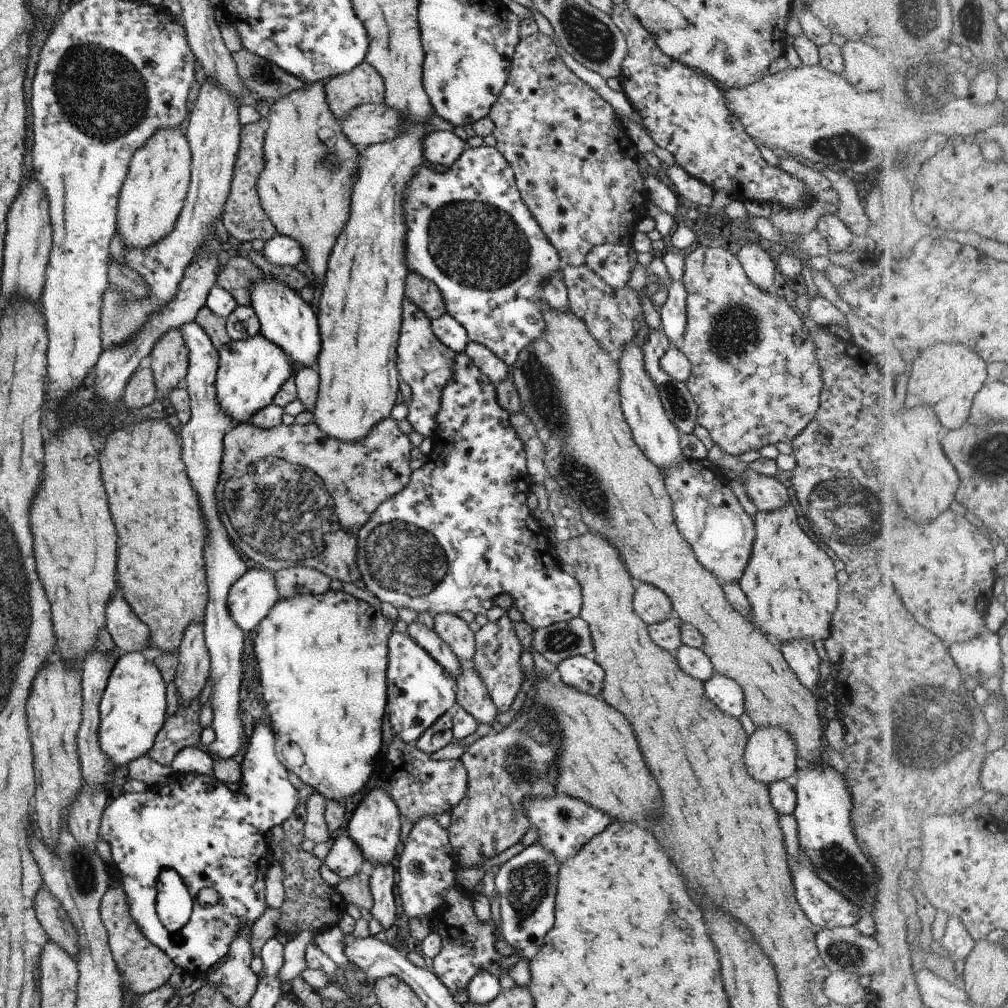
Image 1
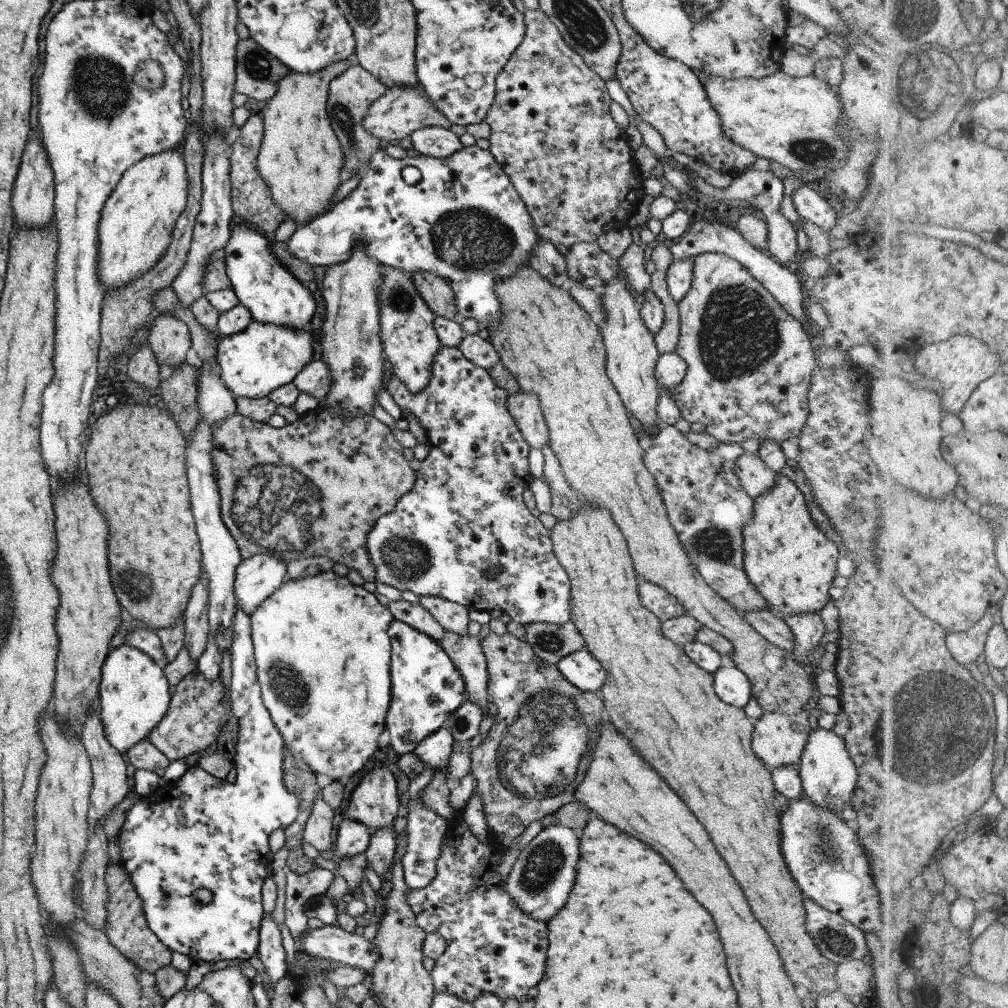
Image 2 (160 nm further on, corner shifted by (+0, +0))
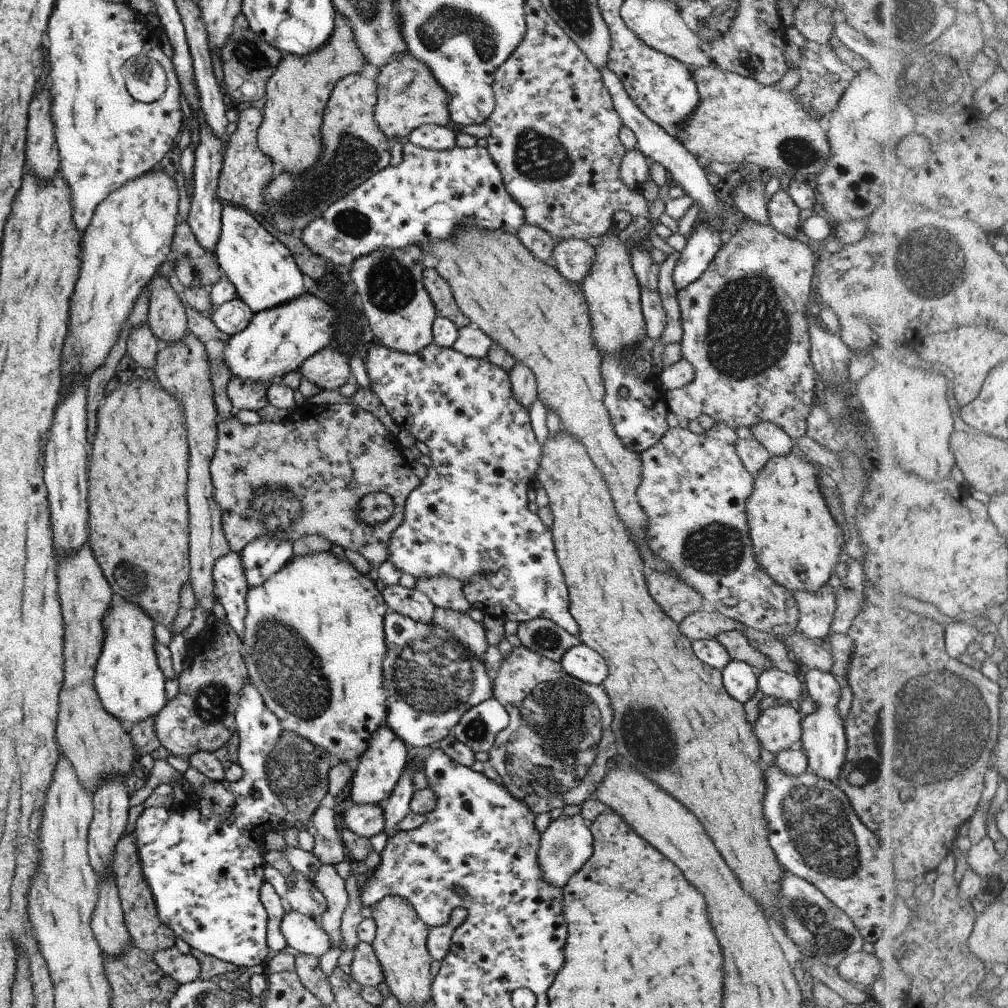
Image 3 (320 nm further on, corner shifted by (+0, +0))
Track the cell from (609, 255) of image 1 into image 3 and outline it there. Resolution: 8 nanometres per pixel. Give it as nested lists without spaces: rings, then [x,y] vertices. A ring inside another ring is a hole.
[[[571,238],[556,242],[551,258],[553,267],[563,278],[580,285],[583,278],[589,274],[595,252],[586,240]]]

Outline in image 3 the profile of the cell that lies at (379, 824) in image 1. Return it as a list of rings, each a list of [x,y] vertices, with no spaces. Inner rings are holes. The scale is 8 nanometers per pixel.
[[[386,725],[375,730],[366,744],[367,750],[361,754],[357,768],[352,772],[349,799],[351,804],[361,806],[375,804],[375,806],[381,807],[381,803],[391,795],[399,776],[406,769],[407,750],[405,750],[405,744],[395,737],[395,734]]]

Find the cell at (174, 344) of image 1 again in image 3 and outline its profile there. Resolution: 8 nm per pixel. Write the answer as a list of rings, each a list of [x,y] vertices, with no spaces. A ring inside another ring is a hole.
[[[157,276],[146,285],[149,294],[146,325],[160,343],[175,344],[186,334],[186,315],[168,280]]]

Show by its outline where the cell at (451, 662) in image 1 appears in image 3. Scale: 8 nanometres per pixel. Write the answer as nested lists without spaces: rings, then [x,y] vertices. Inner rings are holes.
[[[397,583],[393,586],[385,586],[380,594],[387,610],[395,614],[403,614],[413,622],[423,622],[423,624],[432,622],[434,606],[419,590],[415,588],[409,590]]]

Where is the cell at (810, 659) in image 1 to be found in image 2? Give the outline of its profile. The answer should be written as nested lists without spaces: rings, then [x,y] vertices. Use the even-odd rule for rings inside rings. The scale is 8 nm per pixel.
[[[817,611],[801,613],[783,618],[794,636],[794,649],[791,654],[801,666],[807,664],[805,655],[819,642],[824,635],[825,626]]]

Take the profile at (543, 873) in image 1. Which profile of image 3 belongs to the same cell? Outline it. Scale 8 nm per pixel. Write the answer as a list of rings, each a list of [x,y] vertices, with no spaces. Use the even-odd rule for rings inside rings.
[[[563,816],[547,824],[547,828],[539,836],[539,846],[535,852],[537,868],[541,882],[553,888],[563,888],[567,880],[577,873],[577,870],[589,859],[592,854],[592,838],[588,824],[579,816]]]

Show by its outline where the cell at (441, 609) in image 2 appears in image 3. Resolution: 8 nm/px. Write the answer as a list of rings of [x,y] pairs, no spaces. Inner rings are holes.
[[[447,576],[419,578],[414,588],[427,597],[434,608],[455,610],[461,614],[467,614],[469,610],[470,606],[463,598],[462,586],[455,578],[447,578]]]

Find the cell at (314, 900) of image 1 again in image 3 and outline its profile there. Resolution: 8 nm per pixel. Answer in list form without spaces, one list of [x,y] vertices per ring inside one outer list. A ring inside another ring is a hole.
[[[282,732],[277,738],[275,748],[265,760],[265,774],[269,788],[288,811],[289,822],[293,822],[293,828],[306,830],[307,820],[327,793],[327,772],[331,765],[329,756],[323,750],[315,748],[297,734]]]

